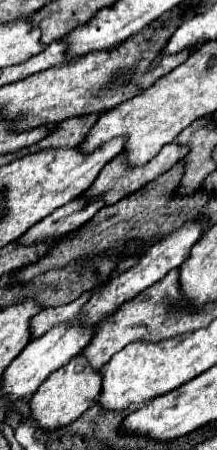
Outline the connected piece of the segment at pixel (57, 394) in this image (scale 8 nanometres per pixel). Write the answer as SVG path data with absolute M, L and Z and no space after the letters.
M73 356L69 364L61 366L55 370L41 386L39 390L31 396L29 408L31 408L31 418L37 422L37 426L45 432L59 430L71 422L75 422L89 406L95 402L97 394L101 390L101 372L93 370L85 358Z

